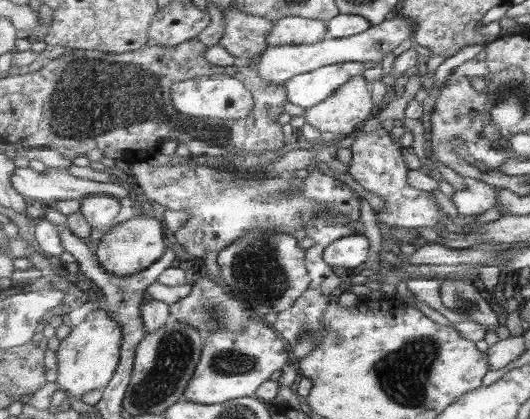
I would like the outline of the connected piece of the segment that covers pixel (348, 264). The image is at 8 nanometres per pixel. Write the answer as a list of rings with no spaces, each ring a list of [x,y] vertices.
[[[352,234],[339,238],[326,248],[324,262],[332,266],[343,266],[350,270],[362,266],[370,256],[370,240],[364,235]]]

